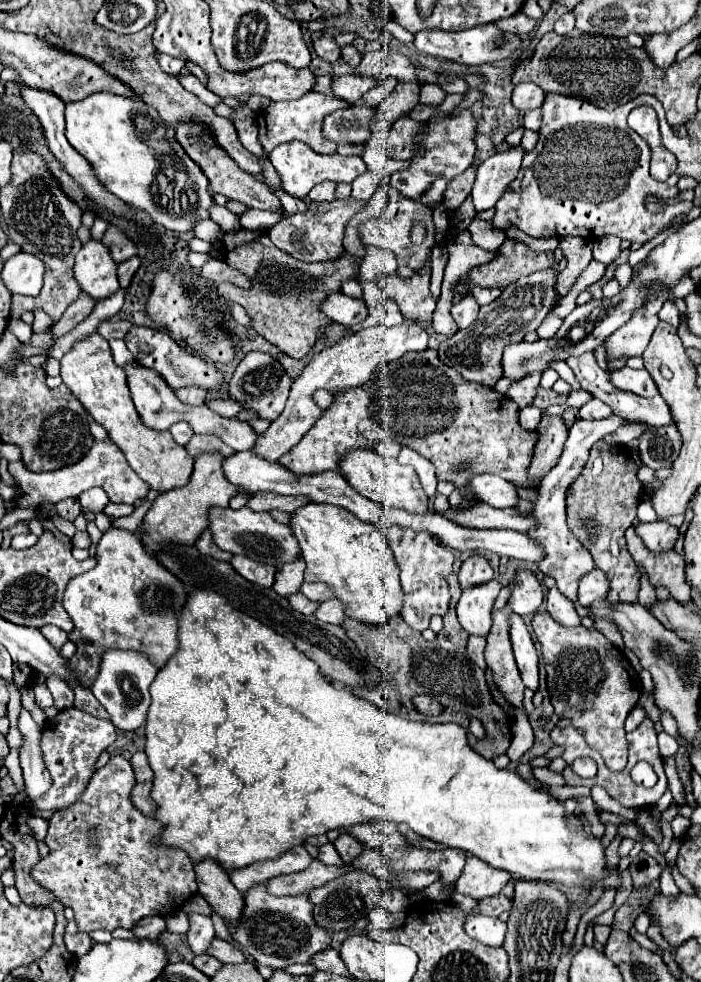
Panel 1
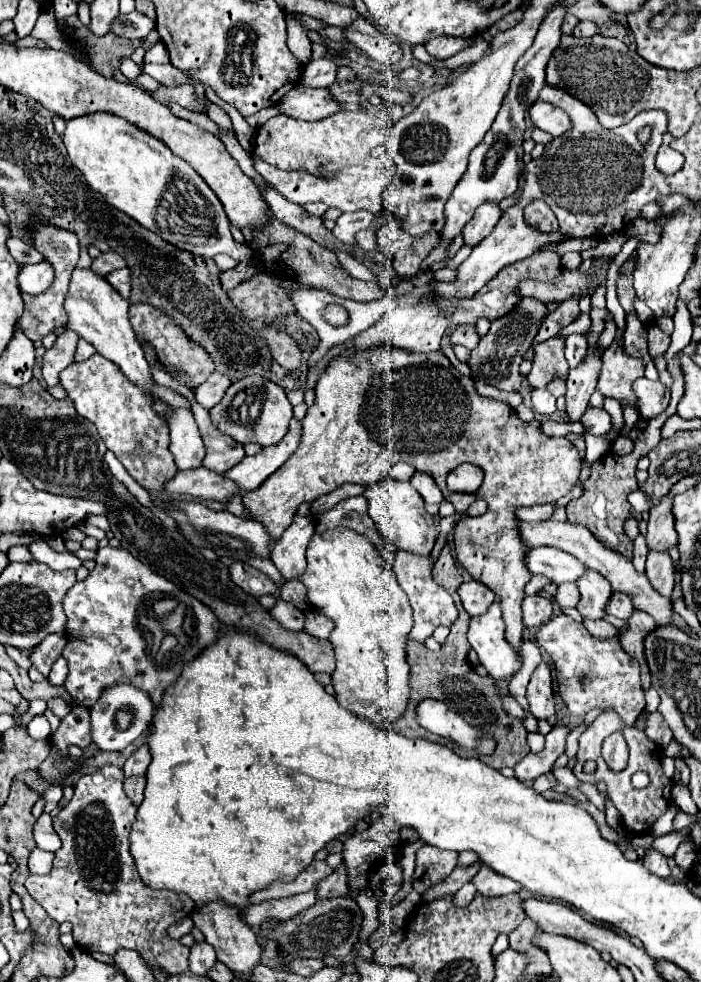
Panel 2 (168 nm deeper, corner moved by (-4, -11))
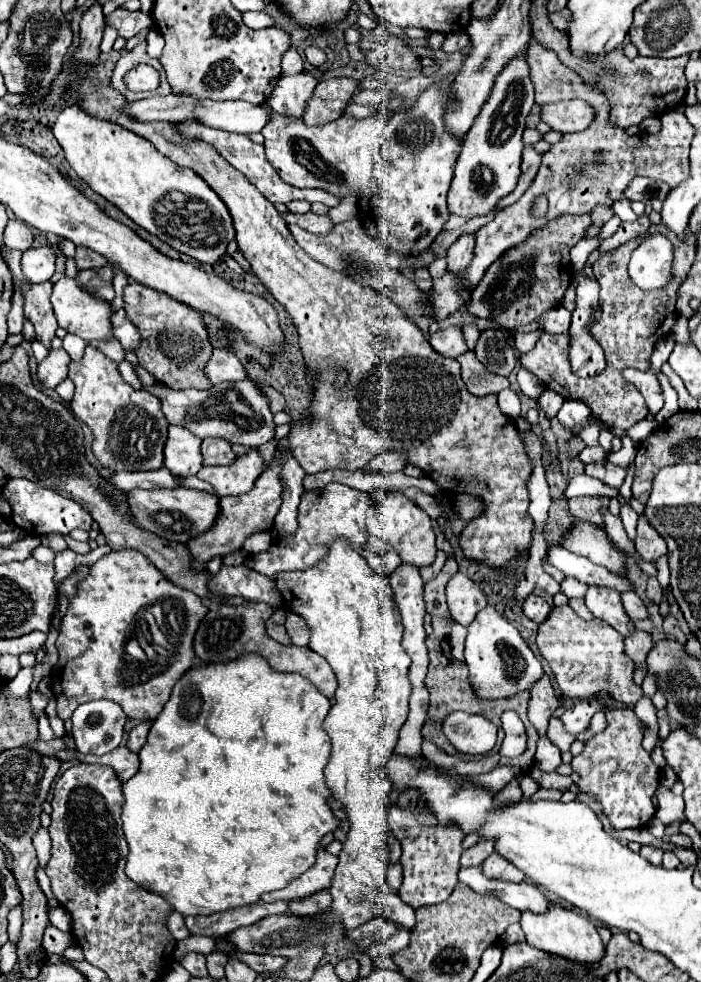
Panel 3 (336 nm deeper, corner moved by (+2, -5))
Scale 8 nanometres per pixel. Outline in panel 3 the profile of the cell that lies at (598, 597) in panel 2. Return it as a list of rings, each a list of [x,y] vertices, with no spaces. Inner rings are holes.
[[[590,587],[586,593],[586,601],[588,601],[588,609],[592,611],[592,615],[612,625],[618,633],[622,633],[624,637],[634,633],[636,627],[632,619],[626,615],[622,599],[616,591],[606,591],[604,587],[602,589]]]

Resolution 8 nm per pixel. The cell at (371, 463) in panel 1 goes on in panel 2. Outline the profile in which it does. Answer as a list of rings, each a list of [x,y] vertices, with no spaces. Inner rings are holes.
[[[384,479],[376,485],[368,485],[364,491],[364,497],[368,501],[368,513],[380,533],[398,549],[416,553],[416,555],[428,555],[436,543],[436,525],[432,515],[426,513],[424,501],[416,489],[408,481],[396,481],[396,479]]]

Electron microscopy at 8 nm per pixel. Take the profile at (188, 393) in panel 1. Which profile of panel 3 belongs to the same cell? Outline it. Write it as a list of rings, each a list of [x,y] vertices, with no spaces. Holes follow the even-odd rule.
[[[214,349],[206,365],[206,375],[212,381],[212,385],[224,383],[224,381],[240,381],[248,377],[240,359],[232,351],[226,351],[226,349]]]

